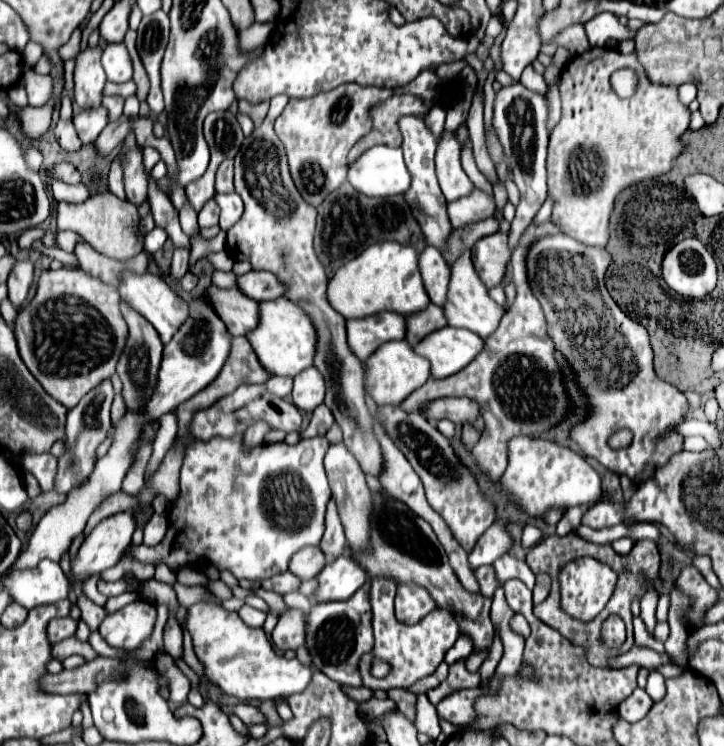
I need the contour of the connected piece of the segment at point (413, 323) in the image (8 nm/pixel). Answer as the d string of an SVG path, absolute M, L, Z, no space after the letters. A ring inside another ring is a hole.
M429 303L421 313L409 315L407 319L409 319L409 331L405 333L405 341L409 341L409 345L417 345L423 337L447 325L443 309L433 303Z

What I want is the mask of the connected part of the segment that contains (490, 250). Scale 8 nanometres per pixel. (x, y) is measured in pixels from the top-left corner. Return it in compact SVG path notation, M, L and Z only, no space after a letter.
M493 233L489 239L479 239L471 249L473 265L477 275L487 287L495 287L501 283L505 275L505 267L509 263L509 247L505 233Z

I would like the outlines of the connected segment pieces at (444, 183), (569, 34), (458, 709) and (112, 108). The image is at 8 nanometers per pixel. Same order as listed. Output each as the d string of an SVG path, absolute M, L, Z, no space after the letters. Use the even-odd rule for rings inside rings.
M453 133L443 135L443 141L437 147L435 165L437 165L439 187L447 201L467 197L475 189L475 185L469 181L469 177L461 167L461 147Z
M571 25L569 29L557 33L557 43L565 45L571 51L571 55L581 55L591 47L583 25Z
M459 689L439 703L439 715L455 725L469 725L475 719L475 701L487 695L487 689Z
M113 95L113 97L103 97L101 105L109 109L109 119L111 119L111 121L119 119L119 117L121 117L121 113L123 113L123 97L119 97L119 95Z

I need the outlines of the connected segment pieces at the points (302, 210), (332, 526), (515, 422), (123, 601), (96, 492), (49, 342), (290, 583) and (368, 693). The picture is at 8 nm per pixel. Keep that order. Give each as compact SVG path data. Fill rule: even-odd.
M277 95L277 97L271 99L271 109L269 109L263 125L257 127L253 131L253 135L243 141L241 151L235 157L235 191L241 195L241 199L245 203L245 213L227 231L227 253L235 261L249 261L253 265L253 269L269 271L275 277L279 277L279 281L285 285L285 297L293 299L293 303L301 305L301 309L305 309L305 313L309 313L309 317L313 317L313 325L317 325L317 353L313 357L313 367L321 371L321 375L325 377L325 383L327 383L325 405L331 409L337 425L343 431L343 443L355 455L361 469L367 475L379 477L381 469L385 467L385 461L383 461L383 453L381 453L377 435L373 433L373 417L369 417L369 409L365 405L363 365L351 353L351 349L347 345L345 319L327 301L327 293L325 293L327 291L327 275L325 275L325 269L323 269L321 261L315 255L315 249L313 249L313 231L315 231L317 209L313 205L309 205L301 197L301 193L297 193L297 187L293 185L293 179L291 179L291 173L289 173L285 149L283 149L279 137L273 131L273 121L285 109L287 101L289 101L289 97L285 97L285 95Z
M329 501L327 505L327 519L325 519L325 535L321 539L321 551L325 551L327 555L327 561L331 559L337 559L339 555L343 555L345 547L347 547L347 541L345 541L345 533L343 533L343 525L339 521L339 515L337 515L337 507L333 501Z
M545 221L543 225L529 225L525 235L519 241L519 247L513 253L511 269L515 283L515 303L501 317L501 327L493 337L485 339L485 349L469 363L461 373L455 373L447 379L429 379L423 387L413 391L401 407L407 411L419 411L429 399L439 397L469 397L485 399L485 435L473 447L473 459L477 467L495 483L505 473L507 467L507 441L515 435L537 437L543 431L551 429L555 423L565 419L569 401L561 385L559 367L555 361L555 347L545 329L545 317L539 301L533 297L527 275L525 275L525 255L529 245L543 237L559 233L557 225Z
M123 593L123 595L117 595L117 597L107 599L107 603L103 605L103 609L105 609L107 613L115 613L115 611L123 609L127 603L135 601L135 599L139 599L139 595L137 595L137 593L135 593L135 595L131 595L131 593Z
M125 409L123 419L115 427L111 449L107 451L105 457L97 461L97 469L93 469L93 473L89 475L91 479L83 481L77 489L73 489L73 493L69 493L65 503L51 507L43 515L43 519L37 523L31 537L27 539L25 547L21 549L21 557L17 557L17 565L13 565L13 569L33 569L33 565L37 565L41 557L51 557L51 561L61 561L61 557L69 551L71 541L83 533L89 515L95 511L95 507L121 489L121 481L125 479L133 461L133 441L137 441L137 433L141 433L141 429L137 429L139 423L141 419L137 417L137 413L133 413L133 409Z
M71 267L45 269L41 273L37 281L37 293L25 305L25 309L17 313L13 331L19 345L19 355L27 369L45 387L45 391L67 409L73 409L85 393L113 375L117 359L127 341L127 325L119 311L119 291L95 277L89 277L81 269Z
M289 571L273 575L261 583L263 583L263 589L277 591L277 593L291 593L291 591L297 591L297 587L299 587L299 579Z
M342 685L343 691L356 701L366 701L373 696L373 691L362 686L360 688Z

